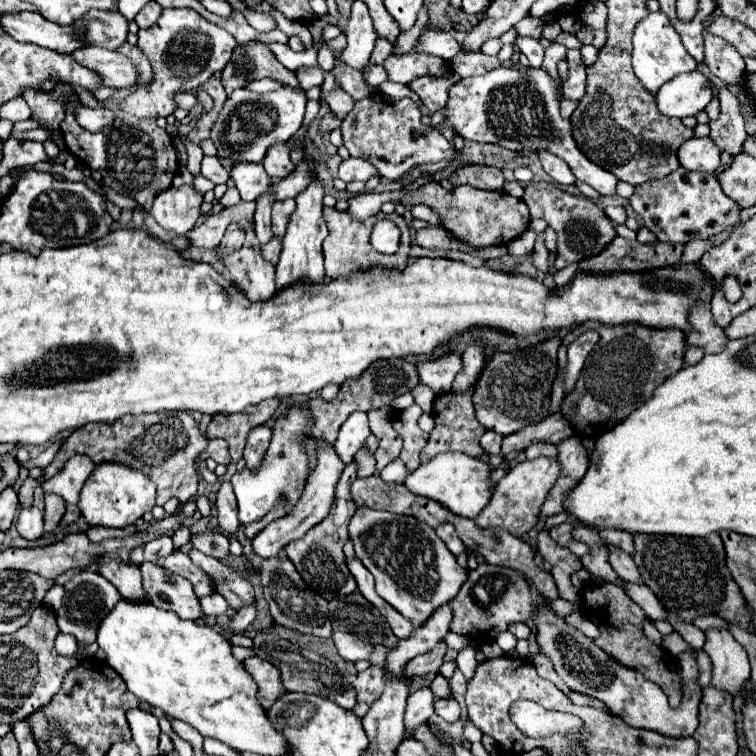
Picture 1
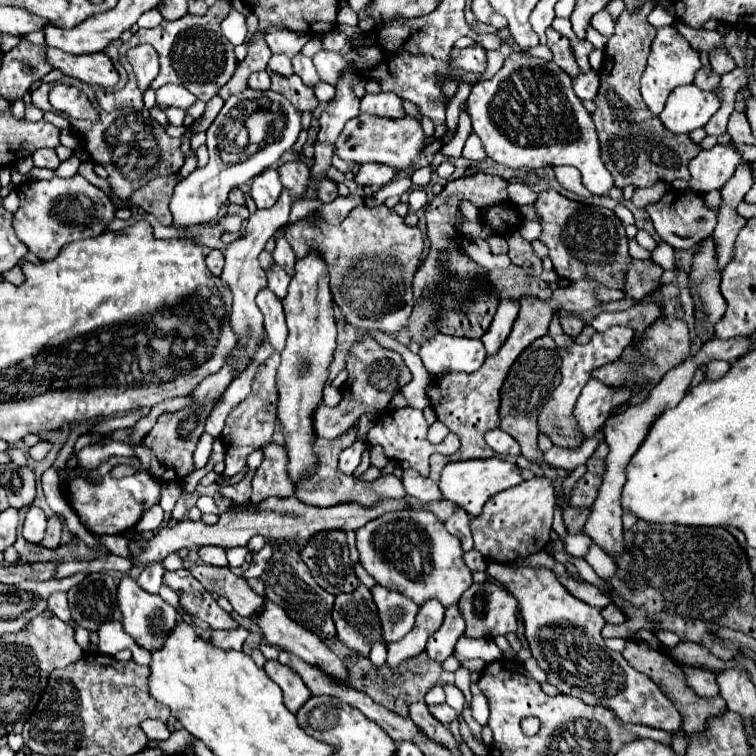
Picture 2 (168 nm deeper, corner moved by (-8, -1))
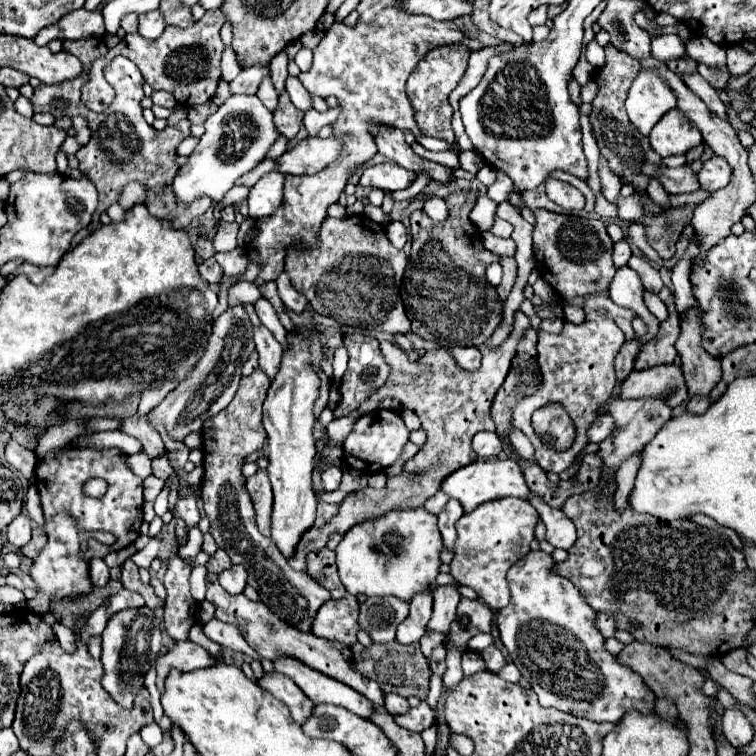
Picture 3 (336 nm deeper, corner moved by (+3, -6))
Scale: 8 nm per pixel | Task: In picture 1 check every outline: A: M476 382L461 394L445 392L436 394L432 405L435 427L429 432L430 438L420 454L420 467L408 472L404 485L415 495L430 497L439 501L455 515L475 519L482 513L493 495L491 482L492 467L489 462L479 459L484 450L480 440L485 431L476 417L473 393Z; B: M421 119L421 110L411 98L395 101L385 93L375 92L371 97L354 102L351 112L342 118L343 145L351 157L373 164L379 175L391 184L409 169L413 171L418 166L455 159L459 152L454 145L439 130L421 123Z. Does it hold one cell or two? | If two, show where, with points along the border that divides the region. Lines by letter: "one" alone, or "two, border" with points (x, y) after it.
A: two, border (478, 458), (457, 450), (447, 450), (439, 452), (428, 461), (422, 463)
B: one

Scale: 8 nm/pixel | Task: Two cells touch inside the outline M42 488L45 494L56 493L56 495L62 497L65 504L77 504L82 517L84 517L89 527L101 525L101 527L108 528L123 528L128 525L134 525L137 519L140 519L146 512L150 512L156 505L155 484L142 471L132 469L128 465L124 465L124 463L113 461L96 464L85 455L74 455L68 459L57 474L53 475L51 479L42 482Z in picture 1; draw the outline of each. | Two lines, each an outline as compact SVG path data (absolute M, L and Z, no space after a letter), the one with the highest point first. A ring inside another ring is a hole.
M72 456L57 474L42 482L44 493L56 493L68 505L77 504L80 489L83 488L91 472L95 470L95 466L96 463L92 462L88 456Z
M104 461L103 463L96 464L95 470L91 472L87 481L83 485L83 488L79 492L79 500L77 507L81 511L82 517L89 527L112 527L123 528L128 525L134 525L137 519L143 516L146 512L150 512L156 505L156 487L149 477L147 477L139 469L132 469L124 463L118 463L113 461Z

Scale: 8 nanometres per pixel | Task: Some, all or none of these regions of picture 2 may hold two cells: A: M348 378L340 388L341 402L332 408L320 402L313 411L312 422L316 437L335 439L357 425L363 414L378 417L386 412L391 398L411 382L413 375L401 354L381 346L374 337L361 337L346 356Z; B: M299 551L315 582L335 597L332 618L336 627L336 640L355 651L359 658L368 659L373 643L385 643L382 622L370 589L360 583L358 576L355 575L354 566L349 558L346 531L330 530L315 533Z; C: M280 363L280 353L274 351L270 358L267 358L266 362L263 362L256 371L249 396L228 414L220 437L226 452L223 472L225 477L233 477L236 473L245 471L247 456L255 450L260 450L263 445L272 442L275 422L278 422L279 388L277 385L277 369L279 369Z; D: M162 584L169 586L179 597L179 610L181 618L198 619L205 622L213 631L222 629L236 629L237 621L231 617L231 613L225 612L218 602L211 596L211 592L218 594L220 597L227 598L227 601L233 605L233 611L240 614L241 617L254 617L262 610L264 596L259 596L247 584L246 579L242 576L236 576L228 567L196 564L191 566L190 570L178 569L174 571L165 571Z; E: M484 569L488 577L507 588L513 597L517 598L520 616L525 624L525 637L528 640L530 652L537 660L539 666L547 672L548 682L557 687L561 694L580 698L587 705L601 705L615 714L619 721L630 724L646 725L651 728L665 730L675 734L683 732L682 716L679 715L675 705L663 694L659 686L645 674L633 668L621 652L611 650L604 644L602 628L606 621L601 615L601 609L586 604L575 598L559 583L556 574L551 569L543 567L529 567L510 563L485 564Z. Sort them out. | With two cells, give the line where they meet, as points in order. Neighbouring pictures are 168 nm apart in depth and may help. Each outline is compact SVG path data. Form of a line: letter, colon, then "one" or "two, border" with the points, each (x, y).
A: one
B: two, border (359, 582), (353, 590), (339, 593), (335, 597)
C: one
D: two, border (190, 570), (190, 573), (210, 593)
E: one

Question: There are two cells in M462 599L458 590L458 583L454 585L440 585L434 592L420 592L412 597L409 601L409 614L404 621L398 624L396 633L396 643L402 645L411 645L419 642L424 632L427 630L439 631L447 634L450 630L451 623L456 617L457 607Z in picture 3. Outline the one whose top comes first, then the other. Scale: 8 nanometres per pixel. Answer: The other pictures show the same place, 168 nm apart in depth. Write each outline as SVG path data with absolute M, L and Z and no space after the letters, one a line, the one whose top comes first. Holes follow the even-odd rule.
M458 583L440 585L440 587L436 587L431 595L433 597L433 613L427 630L447 634L452 621L456 617L457 607L462 599L462 595L458 590Z
M420 592L409 601L409 614L398 624L396 643L411 645L419 642L427 631L433 613L433 597L430 592Z

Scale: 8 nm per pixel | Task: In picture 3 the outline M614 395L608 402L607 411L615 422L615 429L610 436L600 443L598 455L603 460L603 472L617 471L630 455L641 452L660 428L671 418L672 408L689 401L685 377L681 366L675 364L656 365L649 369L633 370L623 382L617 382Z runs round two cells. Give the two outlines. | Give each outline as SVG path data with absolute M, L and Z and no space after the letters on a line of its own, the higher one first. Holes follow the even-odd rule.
M675 364L633 370L621 382L619 392L624 399L662 399L671 408L678 407L691 398L682 368Z
M617 382L613 388L614 395L608 402L609 409L607 411L614 419L615 429L606 440L600 443L597 453L604 463L602 474L607 474L610 470L617 471L622 462L626 461L630 455L644 450L644 446L654 439L660 428L673 418L672 408L668 407L665 400L656 398L624 399L621 398L619 389L621 389L621 382Z

